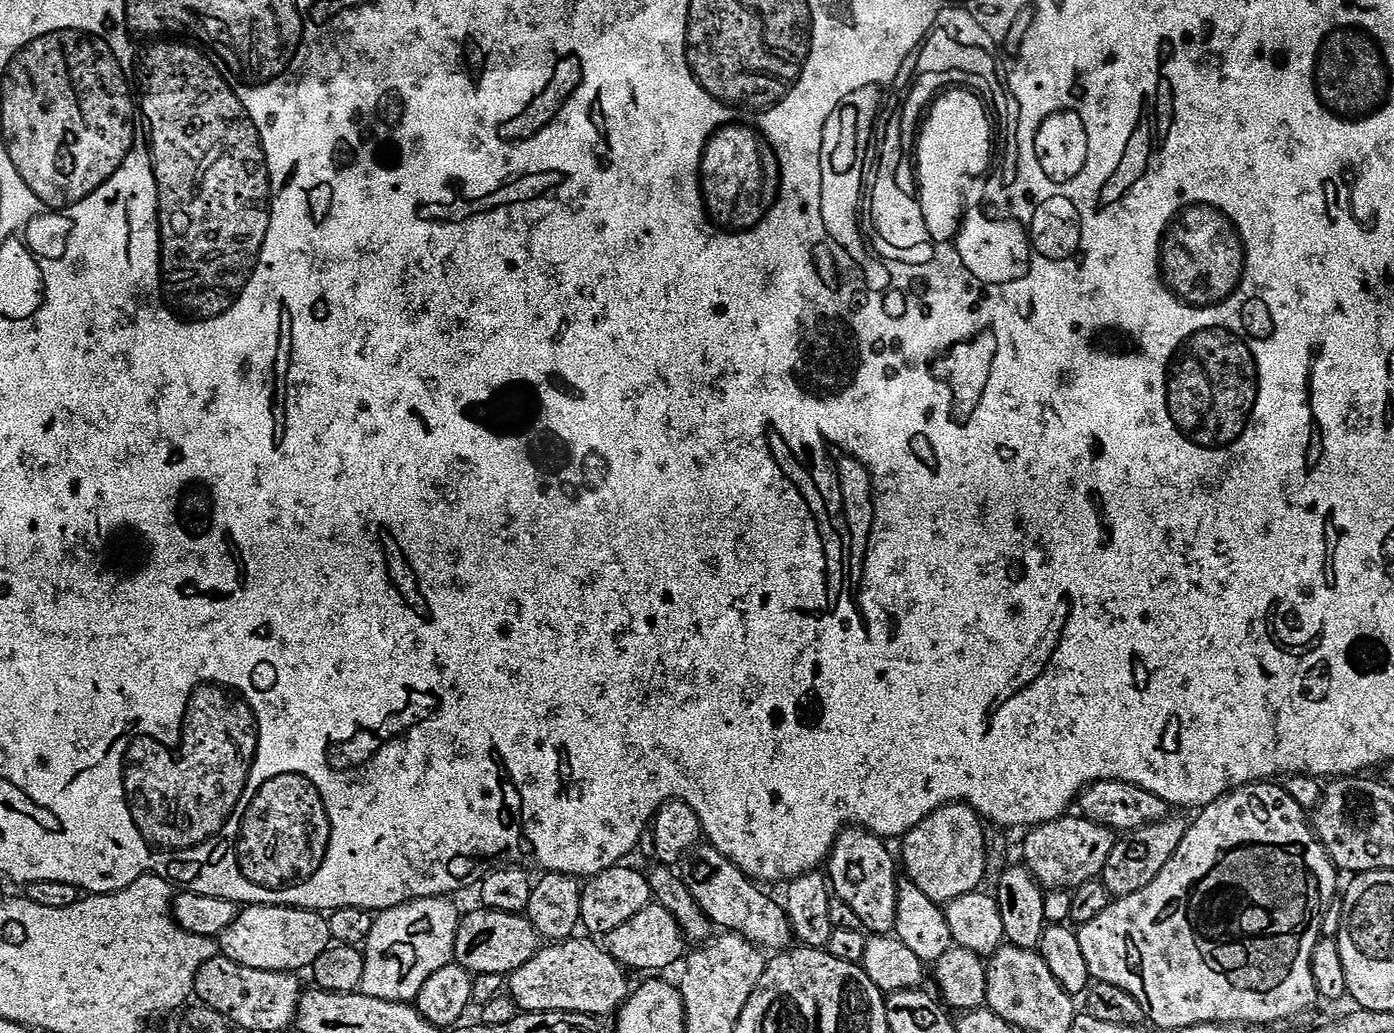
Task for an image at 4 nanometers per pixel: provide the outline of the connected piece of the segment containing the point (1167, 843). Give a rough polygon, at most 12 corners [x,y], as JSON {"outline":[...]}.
{"outline":[[1171,815],[1113,843],[1102,873],[1109,897],[1158,878],[1189,826]]}

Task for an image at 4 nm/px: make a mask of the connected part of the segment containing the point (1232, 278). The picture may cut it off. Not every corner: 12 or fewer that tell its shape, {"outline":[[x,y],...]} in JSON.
{"outline":[[1193,206],[1164,233],[1162,275],[1196,306],[1240,287],[1242,237]]}

